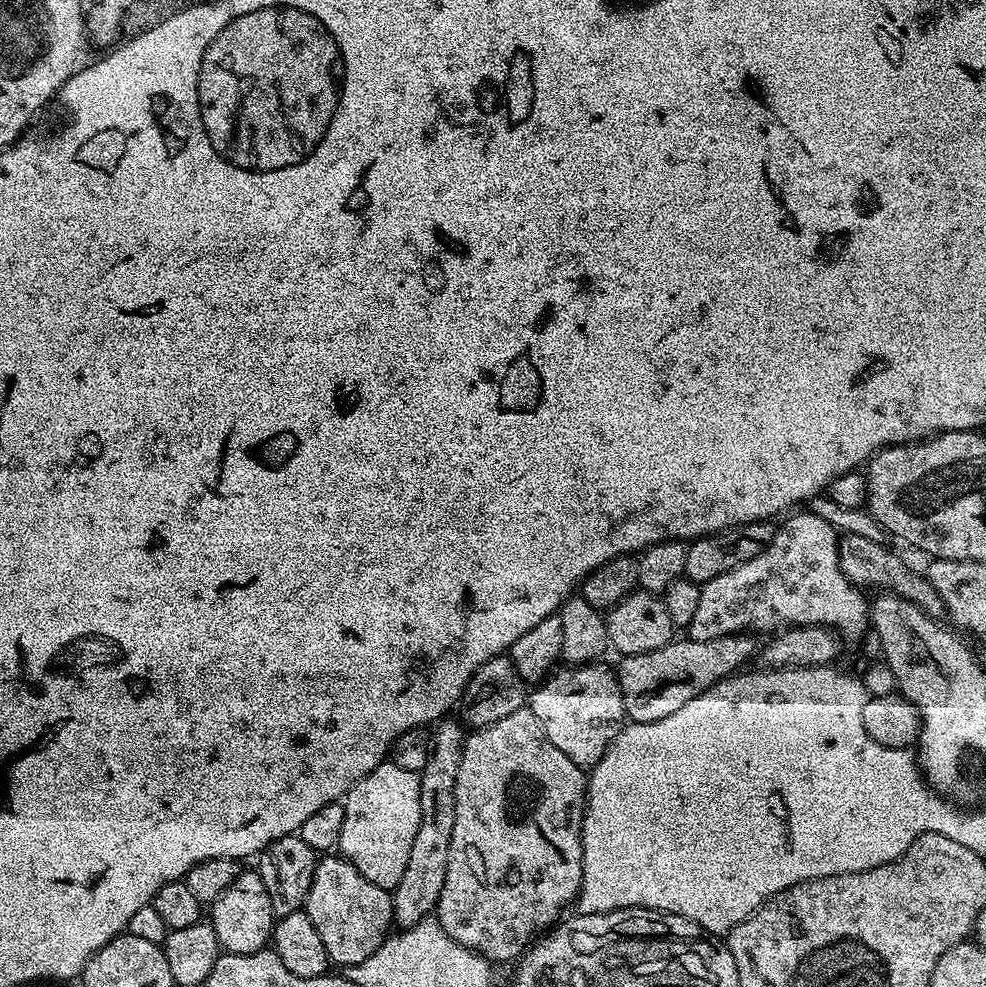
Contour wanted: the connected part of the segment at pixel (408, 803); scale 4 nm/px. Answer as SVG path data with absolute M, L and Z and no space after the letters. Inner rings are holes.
M385 762L366 774L366 778L355 784L344 797L346 822L342 822L338 852L351 862L362 878L366 878L366 882L374 882L374 886L389 890L402 882L414 834L418 834L418 822L422 818L422 806L418 806L419 793L419 772L402 770L402 766Z

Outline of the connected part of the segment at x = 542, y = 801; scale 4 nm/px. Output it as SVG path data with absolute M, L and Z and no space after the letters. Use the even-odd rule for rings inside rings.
M527 707L502 718L502 722L475 729L465 739L462 766L458 766L454 834L450 838L446 882L434 913L451 940L489 962L515 961L541 933L561 919L560 911L580 894L584 873L580 827L584 824L587 790L585 769L570 762L546 738L538 718Z

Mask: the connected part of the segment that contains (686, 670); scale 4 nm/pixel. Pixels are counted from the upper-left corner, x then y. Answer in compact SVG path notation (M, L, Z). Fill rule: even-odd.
M742 632L709 640L676 638L671 644L650 650L650 654L623 657L615 673L622 690L625 717L634 724L658 722L658 718L682 710L690 698L698 698L718 681L737 675L745 667L743 664L751 661L758 651L757 641L752 640L755 639L751 635Z

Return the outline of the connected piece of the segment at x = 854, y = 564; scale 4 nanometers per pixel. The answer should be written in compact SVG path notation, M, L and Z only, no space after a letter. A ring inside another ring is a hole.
M857 534L841 535L839 537L838 562L842 574L852 581L853 585L877 584L884 592L893 592L895 596L914 602L928 616L939 617L944 612L942 598L938 598L938 590L929 582L927 575L912 572L912 568L900 556L895 556L890 549L878 541L862 538Z

